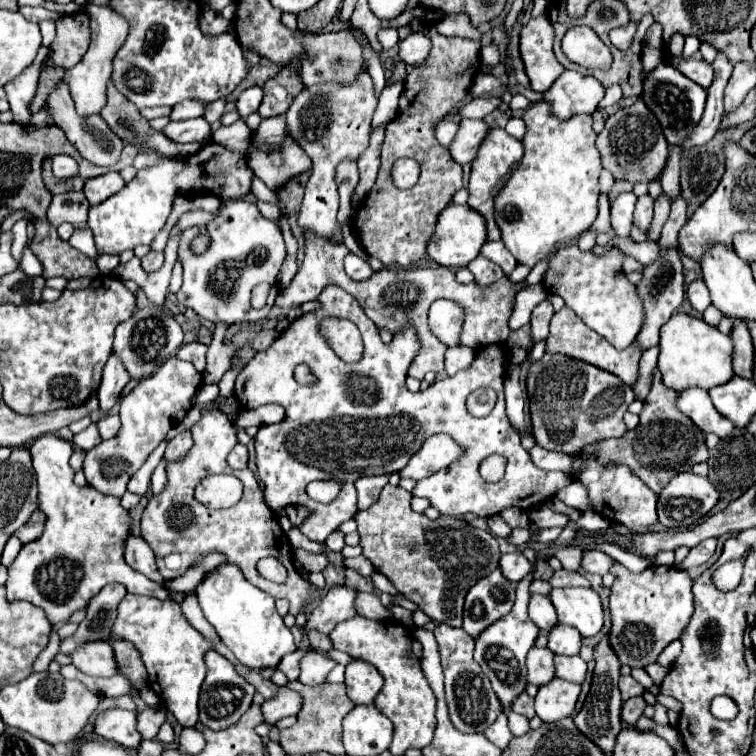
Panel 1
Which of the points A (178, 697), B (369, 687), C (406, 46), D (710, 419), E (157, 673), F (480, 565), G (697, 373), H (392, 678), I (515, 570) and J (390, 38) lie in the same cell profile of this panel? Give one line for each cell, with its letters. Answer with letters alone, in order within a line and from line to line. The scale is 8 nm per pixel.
A E
B
C
D
F
G
H
I
J

